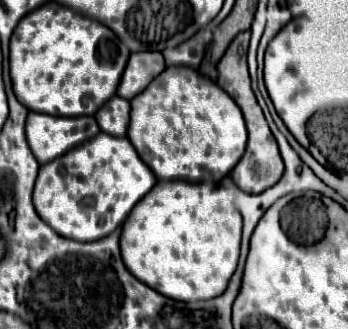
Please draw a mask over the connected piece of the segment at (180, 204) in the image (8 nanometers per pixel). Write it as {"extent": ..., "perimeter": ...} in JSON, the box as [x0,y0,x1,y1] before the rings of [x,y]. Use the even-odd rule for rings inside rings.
{"extent":[123,183,241,299],"perimeter":[[[157,183],[123,223],[123,263],[139,281],[169,299],[213,299],[227,289],[237,269],[241,225],[241,213],[235,199],[219,183]]]}

